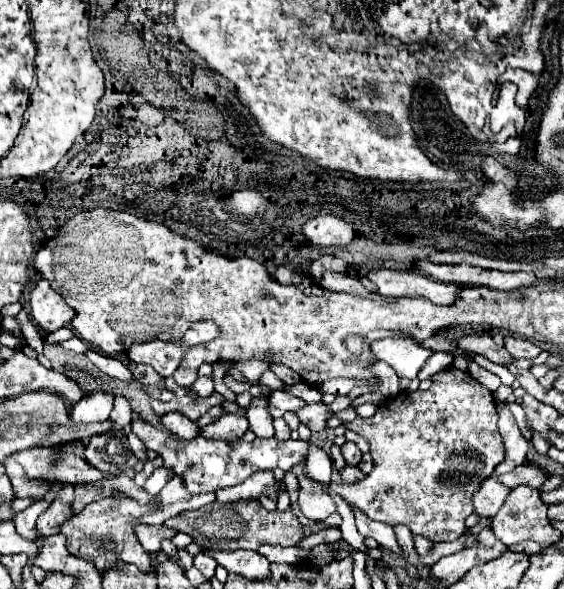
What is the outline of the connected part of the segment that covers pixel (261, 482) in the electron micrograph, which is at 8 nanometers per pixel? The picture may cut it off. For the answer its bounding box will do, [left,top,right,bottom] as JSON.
[216,470,288,504]

